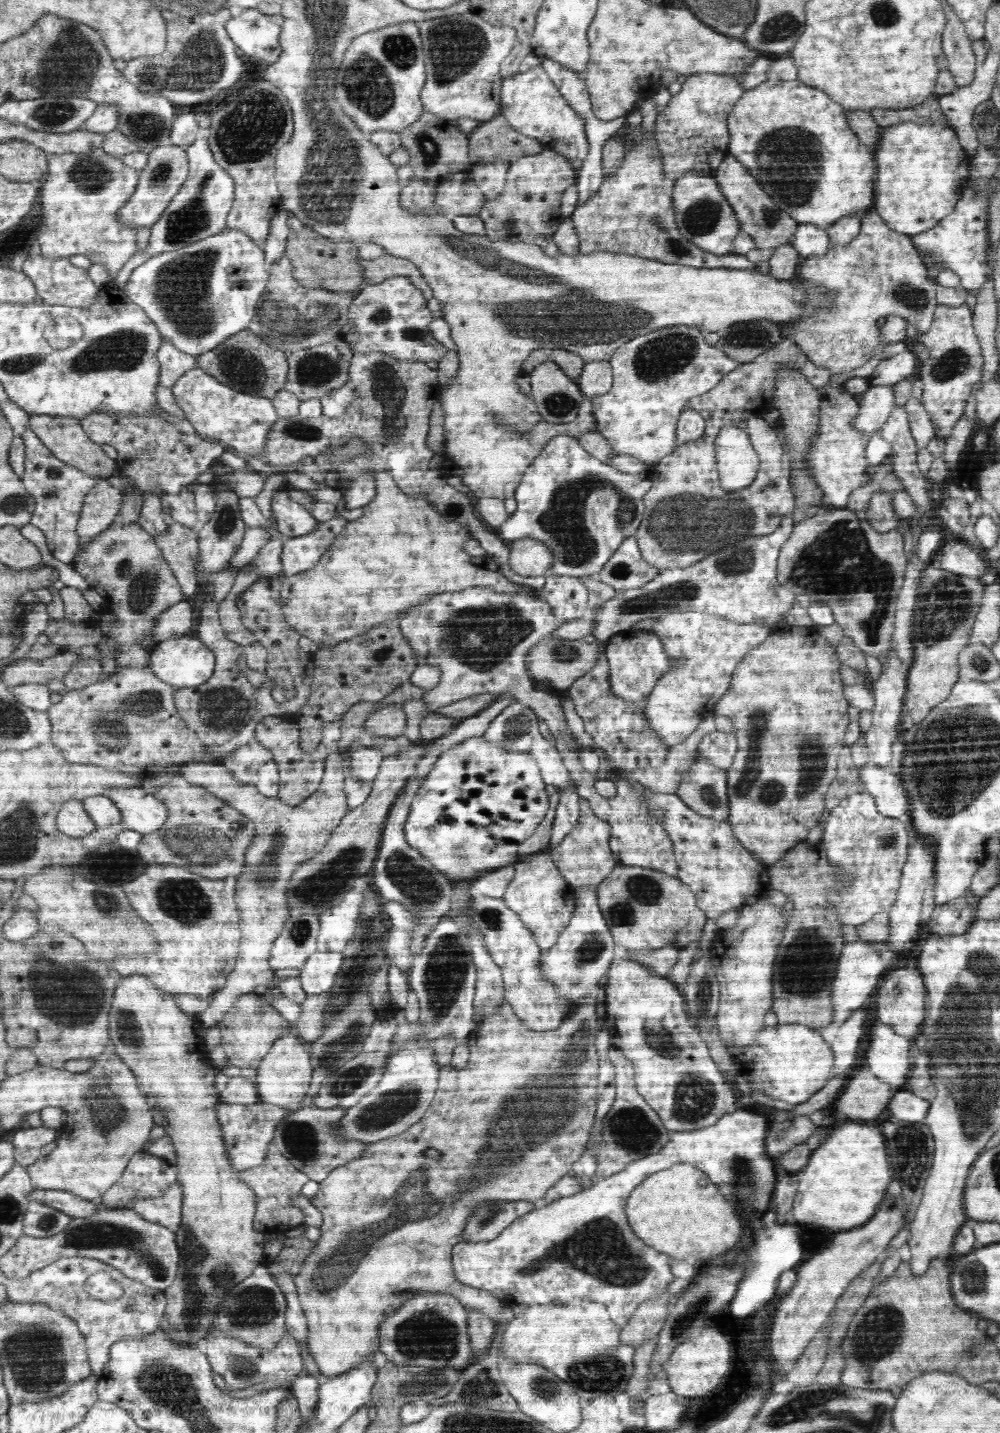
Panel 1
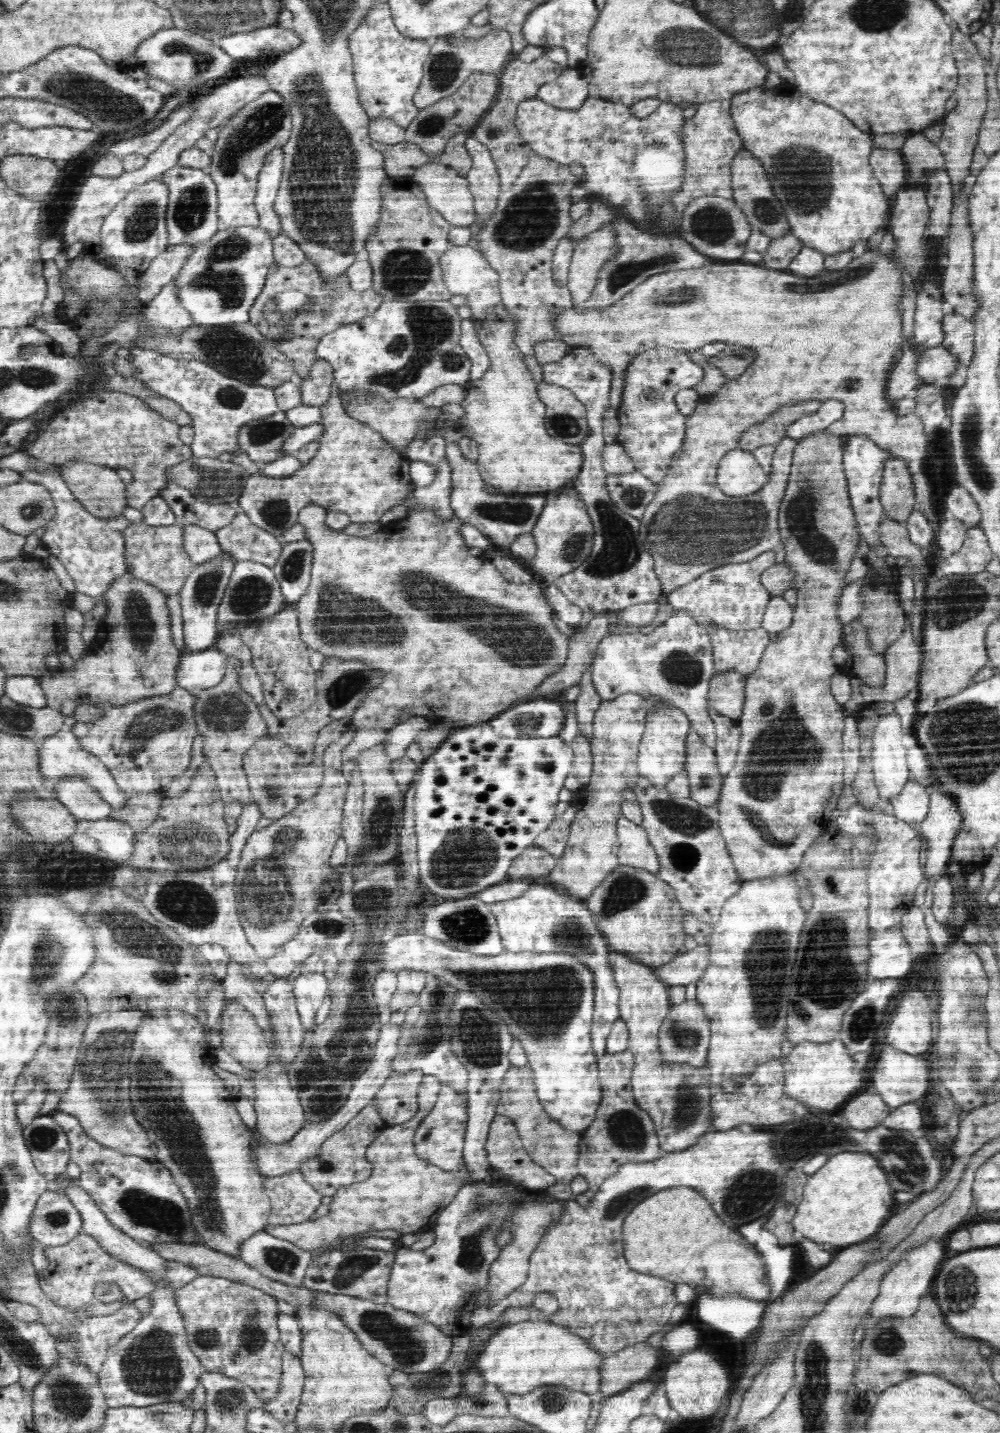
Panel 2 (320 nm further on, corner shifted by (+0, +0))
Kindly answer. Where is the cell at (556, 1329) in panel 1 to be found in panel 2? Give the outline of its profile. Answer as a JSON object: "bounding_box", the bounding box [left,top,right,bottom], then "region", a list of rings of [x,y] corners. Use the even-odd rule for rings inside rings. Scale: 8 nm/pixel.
{"bounding_box":[471,1318,604,1394],"region":[[[541,1318],[529,1319],[516,1324],[504,1324],[488,1339],[484,1350],[474,1354],[471,1359],[474,1364],[471,1365],[481,1373],[488,1384],[496,1385],[500,1392],[506,1392],[506,1394],[526,1394],[538,1386],[544,1387],[551,1384],[580,1384],[580,1386],[568,1388],[568,1390],[588,1394],[598,1392],[599,1386],[602,1384],[602,1372],[599,1370],[599,1366],[604,1360],[603,1355],[595,1350],[595,1347],[590,1348],[588,1346],[590,1343],[587,1340],[570,1334],[562,1326],[548,1324],[548,1322],[554,1322],[554,1320],[548,1321],[548,1318]]]}

